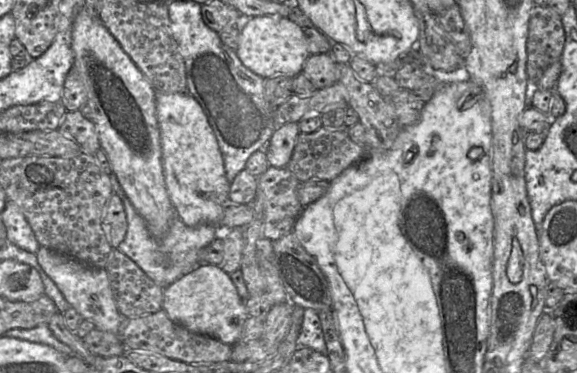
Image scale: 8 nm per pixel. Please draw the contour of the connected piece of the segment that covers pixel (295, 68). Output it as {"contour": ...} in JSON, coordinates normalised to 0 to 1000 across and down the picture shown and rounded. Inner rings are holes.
{"contour":[[[484,43],[433,46],[416,80],[407,139],[430,185],[456,209],[478,201],[511,206],[523,193],[537,150],[525,78],[501,48]]]}

